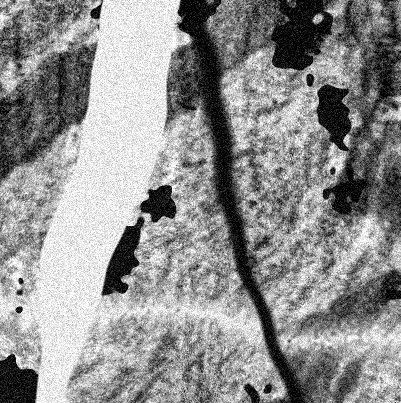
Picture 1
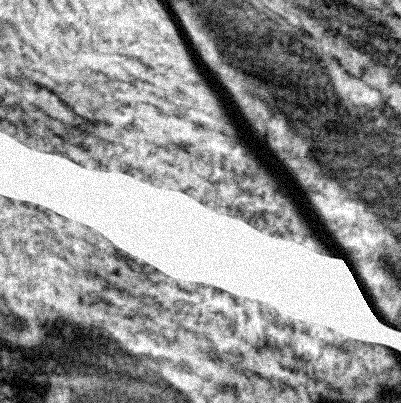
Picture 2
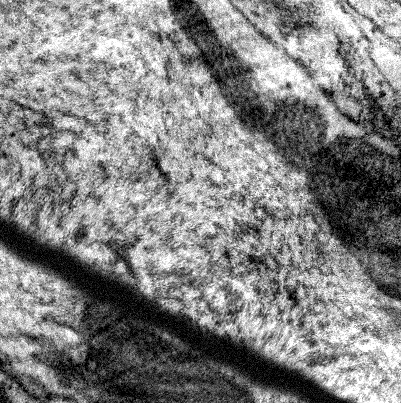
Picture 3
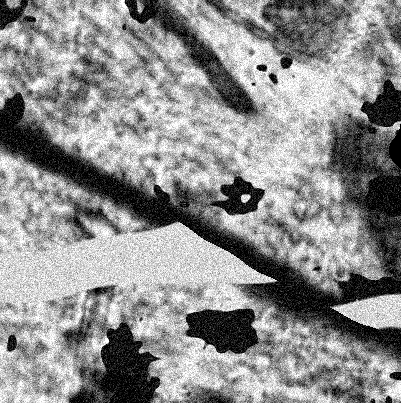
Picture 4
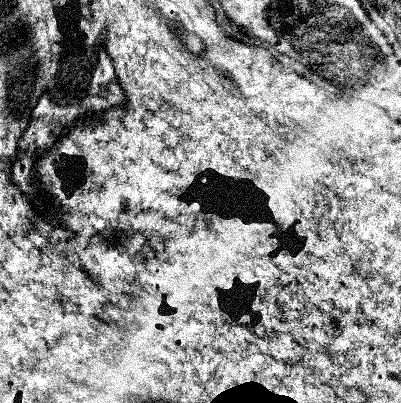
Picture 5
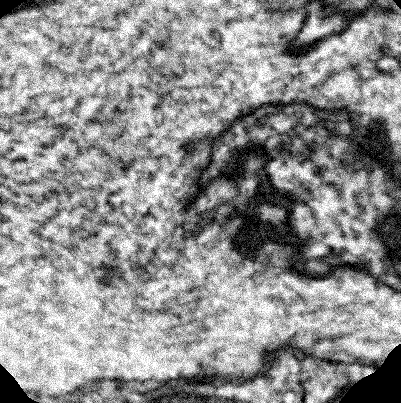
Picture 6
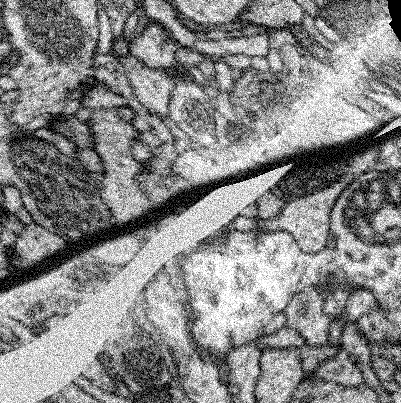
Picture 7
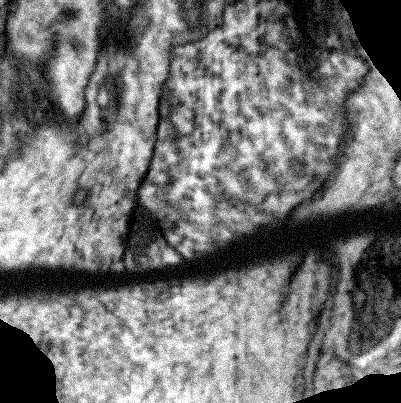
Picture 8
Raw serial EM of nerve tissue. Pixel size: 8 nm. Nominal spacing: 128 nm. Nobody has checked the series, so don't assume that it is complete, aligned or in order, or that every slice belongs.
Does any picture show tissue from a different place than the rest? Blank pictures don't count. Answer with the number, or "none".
7

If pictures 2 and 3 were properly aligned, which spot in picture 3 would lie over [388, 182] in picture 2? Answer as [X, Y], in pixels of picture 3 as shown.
[369, 231]

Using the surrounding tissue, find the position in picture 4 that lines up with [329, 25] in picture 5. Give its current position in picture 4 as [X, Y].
[334, 23]

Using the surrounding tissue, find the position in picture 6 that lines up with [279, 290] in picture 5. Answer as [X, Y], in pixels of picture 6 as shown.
[69, 183]

